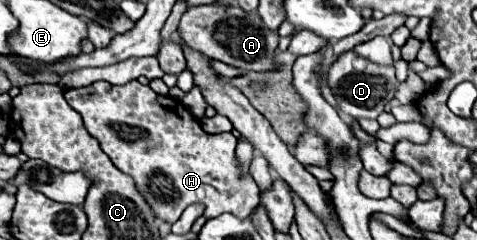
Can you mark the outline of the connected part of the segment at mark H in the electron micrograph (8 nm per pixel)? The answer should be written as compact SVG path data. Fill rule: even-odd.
M99 81L89 87L67 89L65 101L83 117L85 129L89 131L91 137L99 141L101 149L107 153L113 165L135 179L139 193L147 199L147 203L151 205L151 209L159 219L175 223L181 217L183 209L189 207L191 203L203 203L207 219L219 217L221 213L233 213L235 217L245 219L259 205L257 183L251 179L251 175L239 169L235 157L237 139L231 133L219 133L219 135L205 133L201 129L201 123L181 103L157 95L149 85L131 81L123 87L113 87L107 83L103 85L103 81Z

